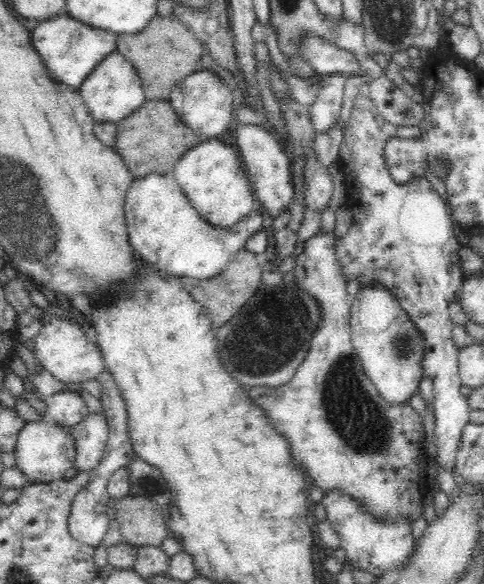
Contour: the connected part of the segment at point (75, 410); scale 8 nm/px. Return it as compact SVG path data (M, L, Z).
M59 391L43 399L46 419L63 427L75 426L88 415L87 405L78 392Z

